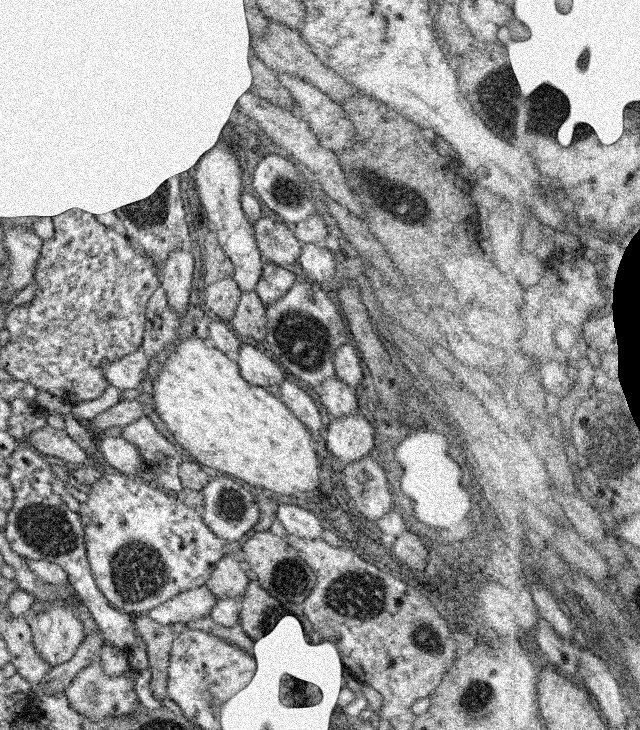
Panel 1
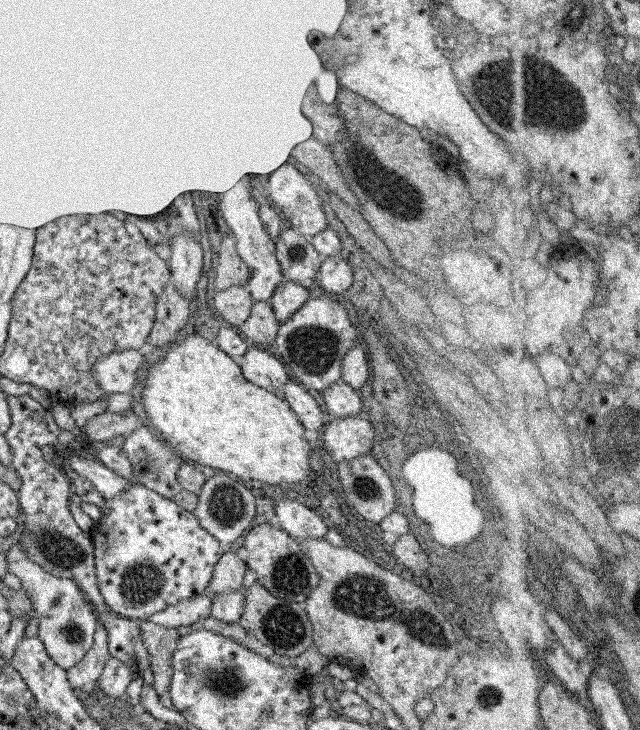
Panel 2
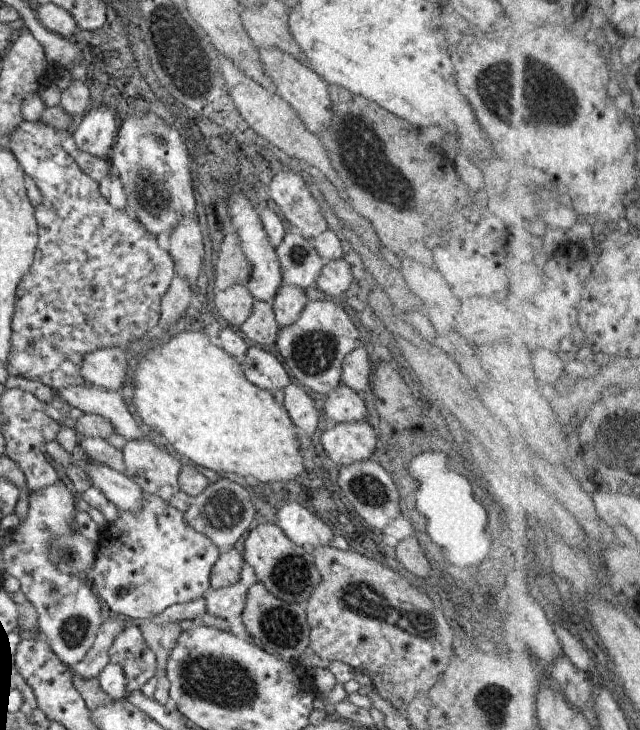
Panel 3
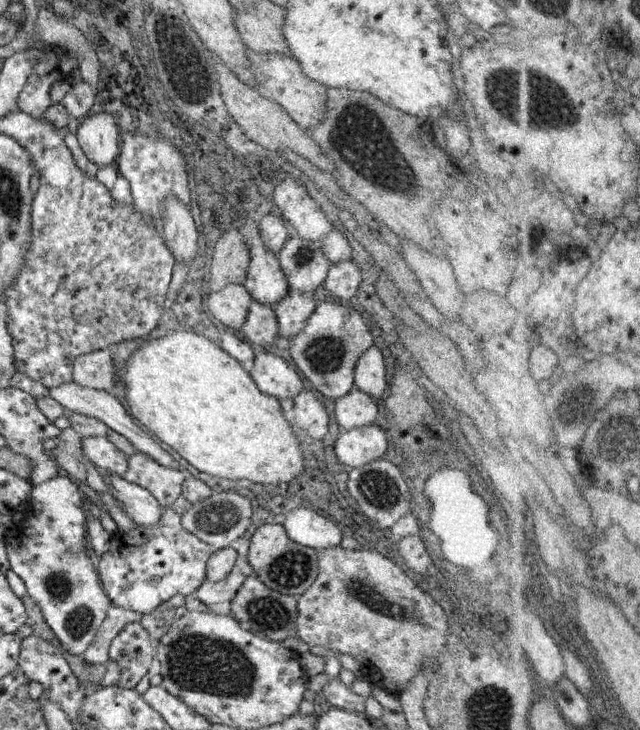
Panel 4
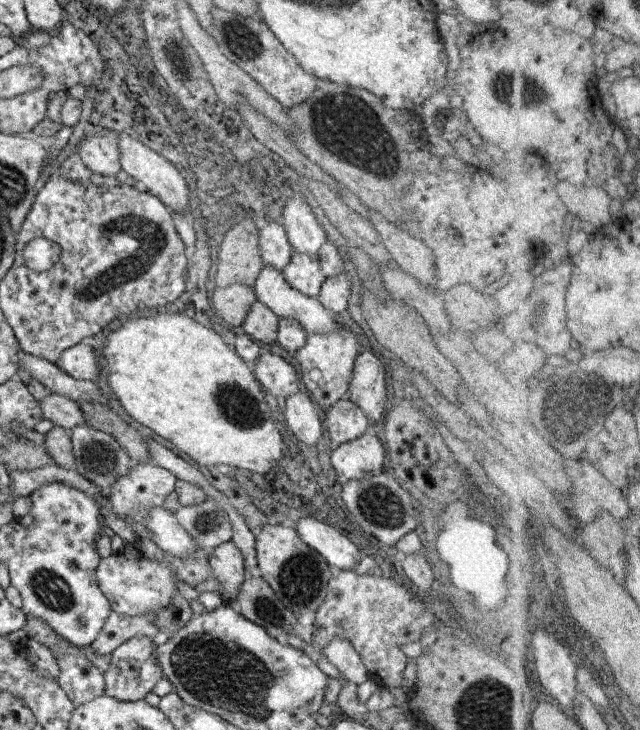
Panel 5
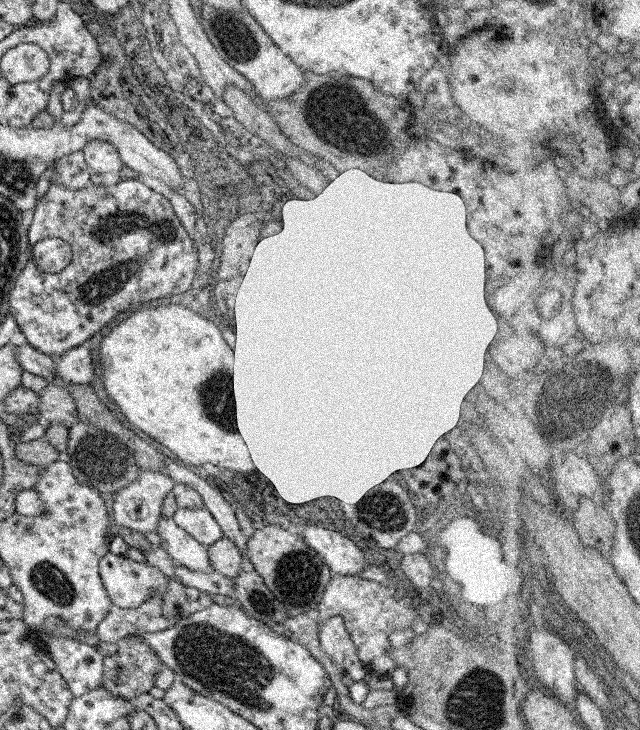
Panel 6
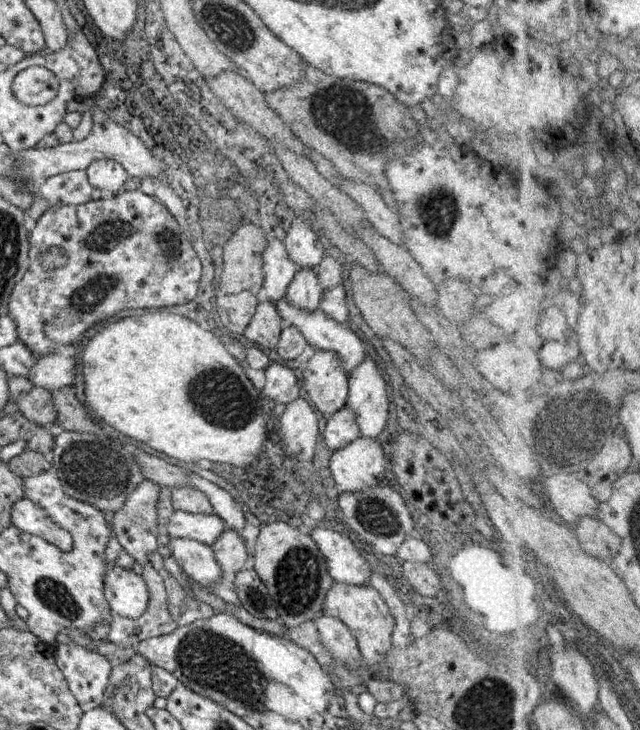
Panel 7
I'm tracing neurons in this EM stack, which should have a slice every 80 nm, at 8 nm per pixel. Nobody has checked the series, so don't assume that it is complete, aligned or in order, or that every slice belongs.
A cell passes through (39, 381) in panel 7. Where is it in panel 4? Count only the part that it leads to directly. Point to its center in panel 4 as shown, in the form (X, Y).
(97, 370)

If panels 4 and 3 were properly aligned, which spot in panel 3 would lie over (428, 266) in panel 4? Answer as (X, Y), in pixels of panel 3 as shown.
(414, 267)

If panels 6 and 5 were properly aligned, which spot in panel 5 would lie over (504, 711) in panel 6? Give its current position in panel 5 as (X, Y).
(513, 724)

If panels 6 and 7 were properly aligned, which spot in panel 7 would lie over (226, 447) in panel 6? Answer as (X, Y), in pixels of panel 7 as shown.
(233, 444)

